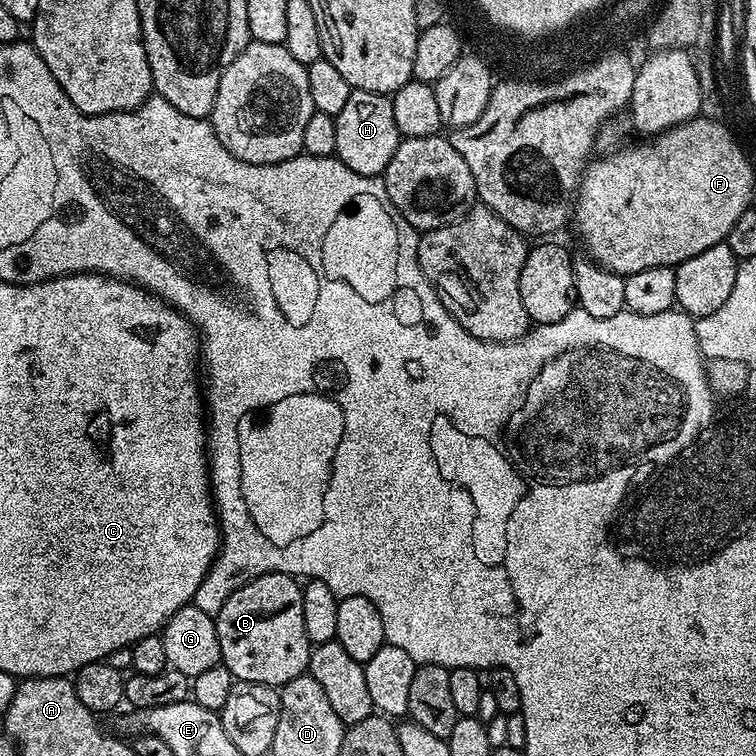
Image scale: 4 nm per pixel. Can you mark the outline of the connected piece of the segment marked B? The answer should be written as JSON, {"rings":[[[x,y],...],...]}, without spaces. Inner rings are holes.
{"rings":[[[271,572],[254,578],[246,586],[234,590],[230,598],[226,598],[222,610],[214,619],[220,663],[226,666],[226,670],[230,670],[233,681],[258,682],[279,689],[286,682],[307,673],[310,645],[306,622],[302,622],[302,588],[297,577],[288,576],[284,572]]]}

